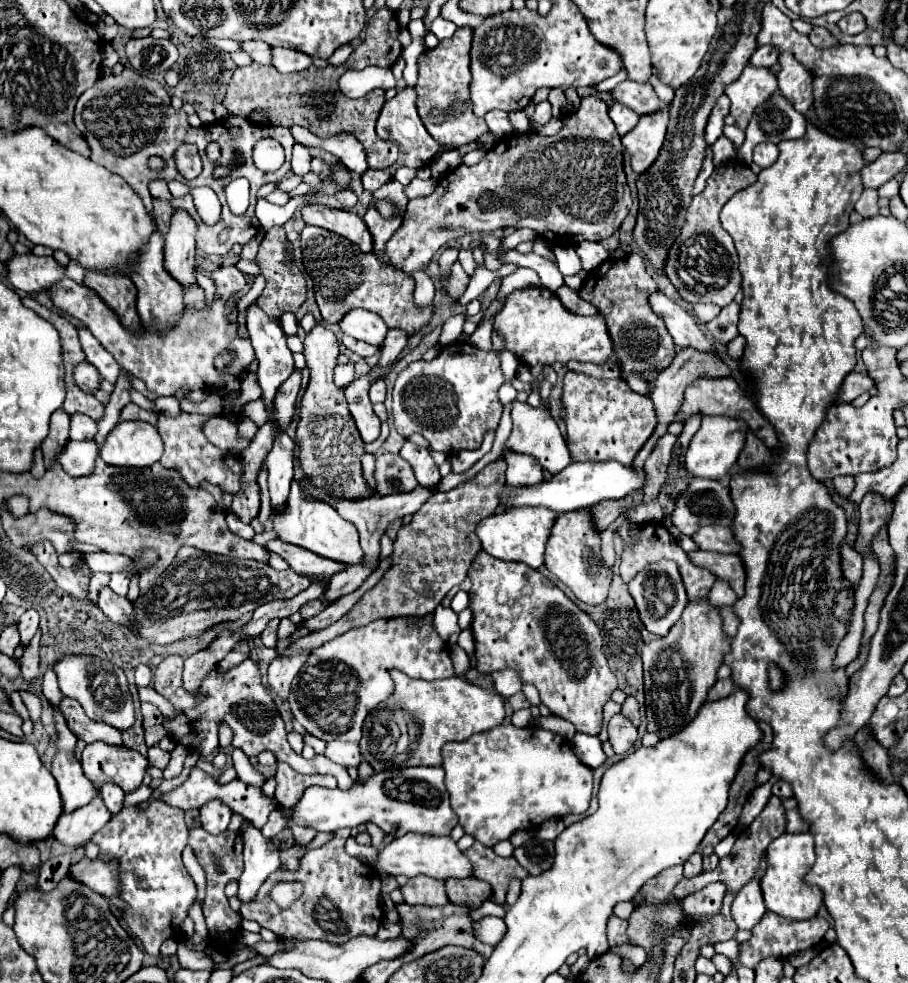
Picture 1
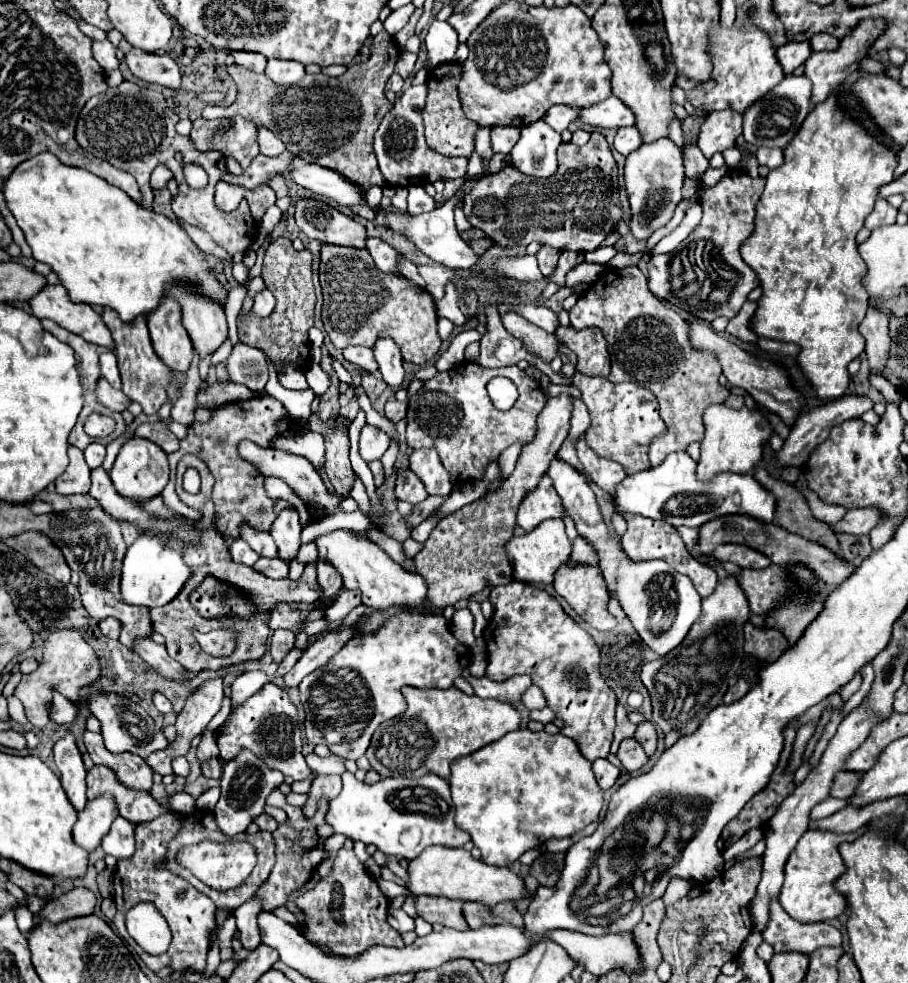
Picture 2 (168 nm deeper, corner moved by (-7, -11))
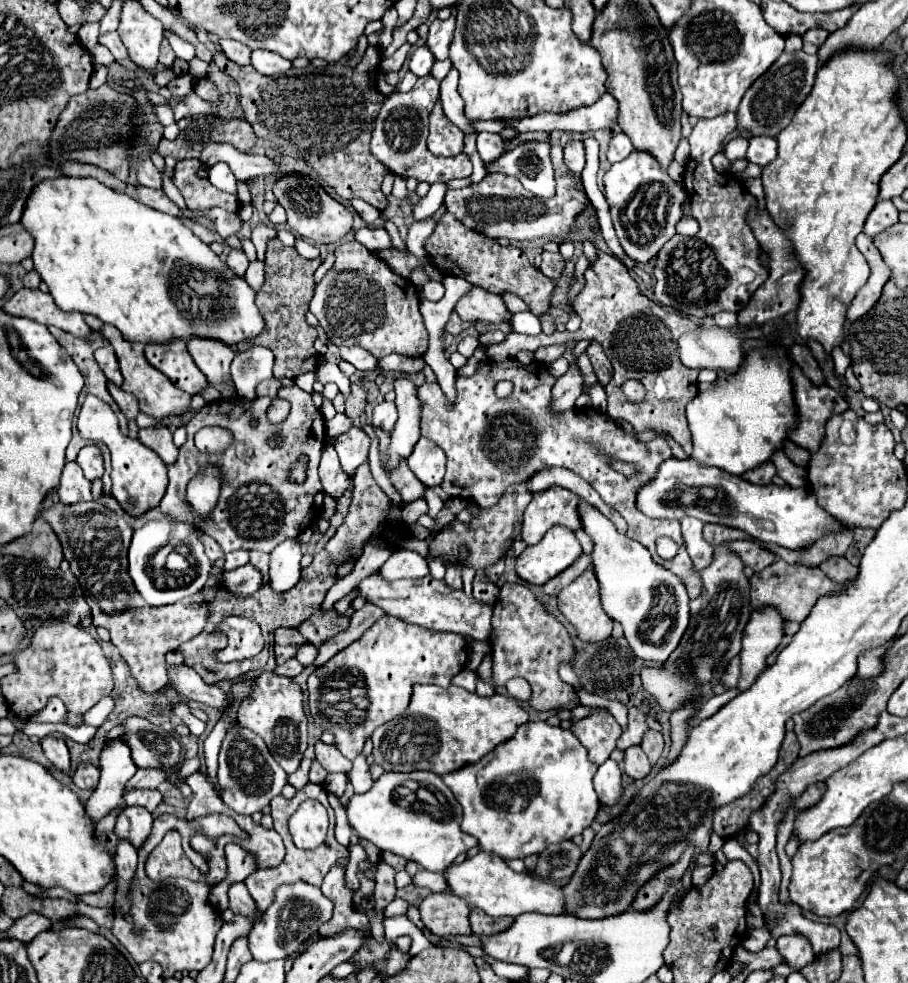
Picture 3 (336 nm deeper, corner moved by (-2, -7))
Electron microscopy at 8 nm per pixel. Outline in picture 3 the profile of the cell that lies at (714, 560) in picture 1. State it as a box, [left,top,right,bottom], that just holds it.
[750,560,842,624]

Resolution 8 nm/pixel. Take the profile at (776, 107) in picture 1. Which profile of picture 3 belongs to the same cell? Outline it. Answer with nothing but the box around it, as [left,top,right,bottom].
[738,52,818,136]

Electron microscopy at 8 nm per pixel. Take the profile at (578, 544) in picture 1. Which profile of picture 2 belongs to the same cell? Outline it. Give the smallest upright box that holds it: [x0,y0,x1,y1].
[553,564,617,632]

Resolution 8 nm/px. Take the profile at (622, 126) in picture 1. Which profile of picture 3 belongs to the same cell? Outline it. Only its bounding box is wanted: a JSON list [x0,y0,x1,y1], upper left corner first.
[608,132,634,164]

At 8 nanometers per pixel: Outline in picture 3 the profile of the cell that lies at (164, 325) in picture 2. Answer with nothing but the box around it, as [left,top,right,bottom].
[146,342,206,394]

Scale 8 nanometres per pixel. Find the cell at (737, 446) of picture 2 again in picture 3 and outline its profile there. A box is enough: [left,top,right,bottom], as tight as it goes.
[686,342,794,476]

